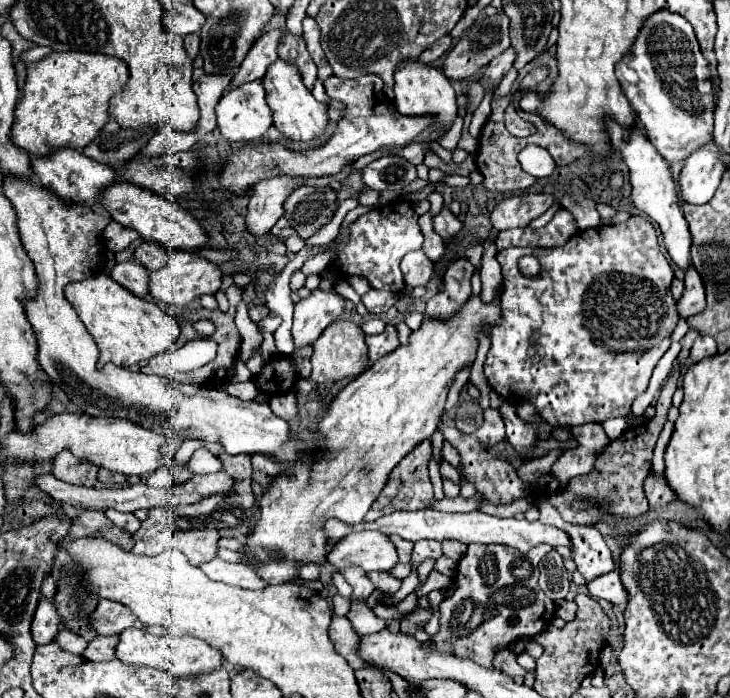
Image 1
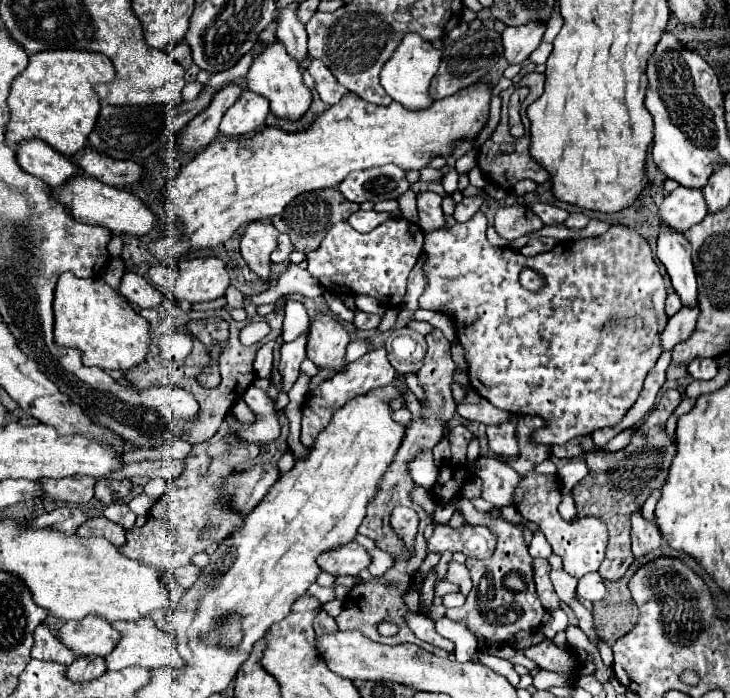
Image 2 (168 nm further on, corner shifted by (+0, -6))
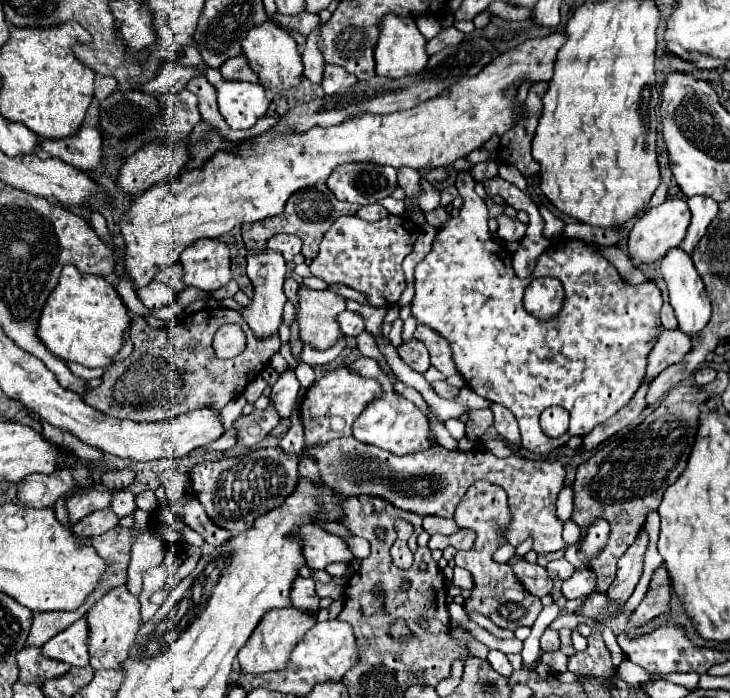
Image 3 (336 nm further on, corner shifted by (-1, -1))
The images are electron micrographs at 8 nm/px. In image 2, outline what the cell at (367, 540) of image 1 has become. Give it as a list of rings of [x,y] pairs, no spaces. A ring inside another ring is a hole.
[[[349,542],[347,546],[337,546],[335,550],[327,550],[327,554],[319,554],[317,562],[323,572],[333,576],[357,576],[369,566],[369,554],[357,542]]]

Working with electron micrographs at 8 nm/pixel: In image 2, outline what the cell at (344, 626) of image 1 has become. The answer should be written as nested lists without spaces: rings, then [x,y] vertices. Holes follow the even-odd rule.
[[[319,608],[319,614],[315,616],[315,634],[319,636],[319,634],[331,634],[331,632],[337,632],[339,628],[337,628],[337,624],[335,624],[335,620],[323,610],[323,608]]]

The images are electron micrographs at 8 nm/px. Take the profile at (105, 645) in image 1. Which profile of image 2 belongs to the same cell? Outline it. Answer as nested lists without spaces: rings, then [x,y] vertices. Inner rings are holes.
[[[99,656],[75,658],[75,662],[67,666],[67,678],[71,678],[71,682],[91,682],[103,674],[105,674],[105,660]]]

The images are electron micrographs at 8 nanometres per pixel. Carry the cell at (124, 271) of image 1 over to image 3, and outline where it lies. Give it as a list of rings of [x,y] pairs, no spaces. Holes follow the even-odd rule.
[[[156,279],[152,283],[148,283],[146,287],[136,289],[136,295],[150,311],[158,311],[160,307],[176,301],[176,291],[168,285],[164,285],[162,281],[156,281]]]

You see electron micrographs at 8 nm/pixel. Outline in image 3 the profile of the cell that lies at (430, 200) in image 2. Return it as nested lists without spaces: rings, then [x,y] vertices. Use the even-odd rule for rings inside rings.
[[[398,169],[398,185],[406,191],[406,197],[414,197],[418,199],[422,195],[422,187],[420,187],[420,175],[414,169]]]

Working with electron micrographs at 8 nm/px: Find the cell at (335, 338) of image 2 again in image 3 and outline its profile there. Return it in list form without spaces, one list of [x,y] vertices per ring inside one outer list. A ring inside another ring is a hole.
[[[300,287],[300,339],[314,349],[330,349],[342,337],[336,315],[346,309],[346,303],[334,291],[314,291]]]

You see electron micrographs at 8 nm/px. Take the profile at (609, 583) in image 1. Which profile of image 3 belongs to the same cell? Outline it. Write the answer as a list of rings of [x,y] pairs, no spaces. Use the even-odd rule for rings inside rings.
[[[584,569],[584,571],[576,571],[568,581],[564,581],[562,585],[562,593],[568,599],[576,599],[576,597],[588,597],[592,591],[596,589],[596,573],[592,569]]]

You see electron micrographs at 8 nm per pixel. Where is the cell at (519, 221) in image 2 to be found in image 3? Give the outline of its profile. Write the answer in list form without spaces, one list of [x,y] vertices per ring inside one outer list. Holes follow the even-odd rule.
[[[498,215],[498,237],[504,239],[504,241],[518,241],[524,237],[528,225],[522,223],[520,219],[516,217],[508,217],[508,215]]]

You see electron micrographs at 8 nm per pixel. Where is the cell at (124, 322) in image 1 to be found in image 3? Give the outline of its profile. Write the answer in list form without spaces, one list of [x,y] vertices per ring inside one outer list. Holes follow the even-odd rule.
[[[66,265],[62,269],[56,289],[50,293],[44,305],[44,313],[40,317],[40,339],[54,355],[58,355],[64,361],[74,361],[84,367],[108,367],[124,347],[126,343],[124,331],[128,327],[130,327],[130,313],[122,303],[120,295],[116,293],[116,289],[100,275],[84,275],[76,267]]]

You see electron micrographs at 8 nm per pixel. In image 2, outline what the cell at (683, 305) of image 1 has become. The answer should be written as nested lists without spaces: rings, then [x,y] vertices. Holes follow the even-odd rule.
[[[681,308],[675,314],[675,318],[669,318],[663,330],[663,338],[661,338],[663,350],[673,350],[675,344],[685,342],[695,330],[697,316],[699,316],[699,308]]]

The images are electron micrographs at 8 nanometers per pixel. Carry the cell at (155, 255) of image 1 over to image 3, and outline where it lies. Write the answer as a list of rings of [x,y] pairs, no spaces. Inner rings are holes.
[[[176,263],[176,265],[170,265],[166,269],[162,269],[156,279],[160,279],[162,283],[170,285],[174,291],[182,291],[184,289],[184,283],[182,283],[182,265]]]

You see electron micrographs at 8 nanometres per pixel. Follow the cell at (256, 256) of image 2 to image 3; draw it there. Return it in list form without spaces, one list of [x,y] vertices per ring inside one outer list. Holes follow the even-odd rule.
[[[252,249],[246,255],[246,263],[248,263],[248,277],[254,285],[254,299],[248,307],[242,309],[244,319],[248,321],[250,329],[256,333],[256,337],[268,337],[272,333],[278,333],[280,327],[280,319],[282,319],[282,307],[288,301],[288,297],[284,295],[284,279],[286,279],[286,261],[282,257],[282,253],[272,251],[272,249]]]

